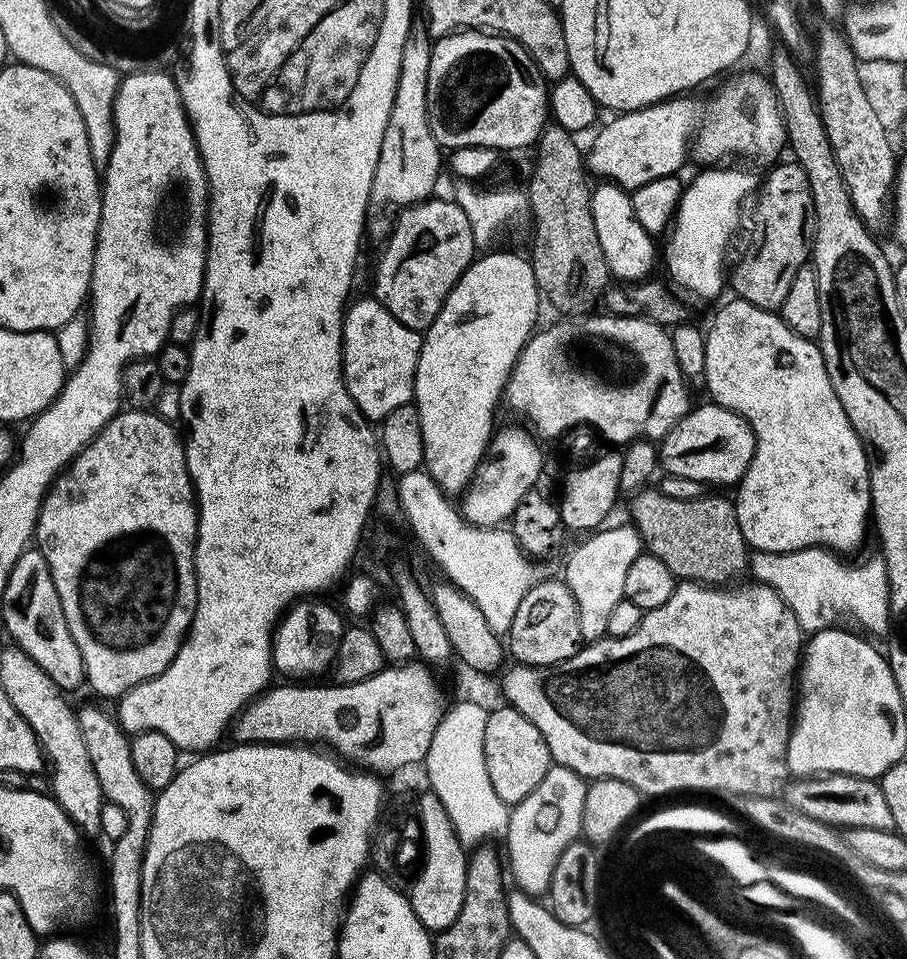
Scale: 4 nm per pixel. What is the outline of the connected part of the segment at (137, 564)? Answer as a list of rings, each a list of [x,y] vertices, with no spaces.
[[[121,410],[117,412],[108,421],[108,425],[89,444],[85,444],[84,449],[76,455],[76,459],[68,465],[66,471],[63,474],[57,475],[56,479],[52,481],[52,487],[48,489],[43,499],[40,505],[40,513],[36,519],[36,530],[34,533],[35,547],[46,558],[48,569],[54,578],[54,586],[58,590],[58,598],[62,602],[62,614],[66,614],[66,626],[70,626],[70,634],[78,646],[78,654],[82,654],[87,687],[92,687],[100,696],[119,698],[125,692],[129,692],[134,686],[138,686],[147,680],[153,680],[155,676],[162,674],[162,670],[166,670],[166,666],[170,666],[170,662],[178,654],[181,644],[184,643],[184,637],[188,635],[188,630],[192,627],[192,616],[196,612],[196,526],[198,523],[198,505],[196,503],[196,494],[192,487],[192,479],[188,473],[188,463],[184,457],[185,441],[182,439],[181,433],[179,436],[172,428],[175,427],[169,421],[157,416],[155,411],[152,410]]]

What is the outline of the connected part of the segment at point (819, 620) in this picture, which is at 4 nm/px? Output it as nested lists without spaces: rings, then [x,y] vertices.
[[[819,546],[799,548],[793,552],[753,551],[750,556],[750,572],[759,583],[773,588],[794,610],[801,633],[821,632],[829,627],[828,608],[848,608],[848,612],[864,628],[872,632],[889,631],[890,609],[888,607],[888,579],[886,566],[879,554],[865,560],[847,564],[835,551]]]

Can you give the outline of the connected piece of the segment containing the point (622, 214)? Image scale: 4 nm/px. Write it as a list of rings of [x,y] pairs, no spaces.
[[[600,182],[590,192],[594,230],[598,230],[598,242],[602,242],[602,254],[606,254],[608,271],[616,282],[641,282],[653,275],[652,263],[658,260],[658,248],[653,233],[642,230],[638,218],[634,218],[632,197],[625,189],[611,182]]]

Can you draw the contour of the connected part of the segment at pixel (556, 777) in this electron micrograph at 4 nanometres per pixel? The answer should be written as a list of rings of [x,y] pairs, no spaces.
[[[554,764],[548,768],[546,777],[542,778],[538,786],[522,802],[513,805],[504,833],[504,852],[511,879],[513,876],[517,889],[531,896],[542,896],[547,893],[553,868],[562,850],[575,843],[583,831],[581,820],[587,785],[587,781],[576,772]]]

